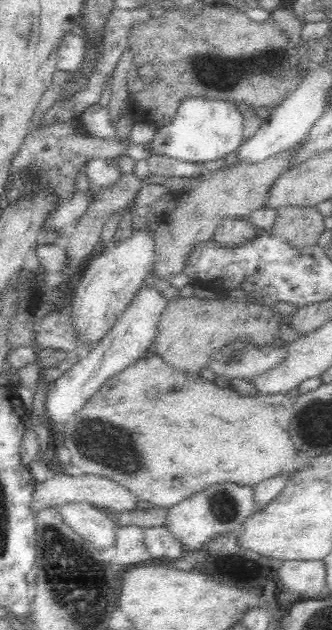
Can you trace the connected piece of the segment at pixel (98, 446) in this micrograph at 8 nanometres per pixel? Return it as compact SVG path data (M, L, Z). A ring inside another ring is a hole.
M153 354L150 357L138 359L132 365L128 365L118 373L108 377L104 385L88 400L88 403L82 409L78 409L74 415L68 417L59 434L62 434L66 439L65 445L71 453L71 462L76 467L80 467L84 474L112 478L114 481L126 485L140 500L149 501L154 506L168 507L168 505L176 505L178 501L193 496L195 493L210 487L210 485L216 485L216 483L232 481L232 483L242 485L242 487L254 488L255 485L266 481L266 479L274 479L274 477L280 477L280 475L292 475L298 469L306 467L306 461L298 459L298 453L301 452L296 451L289 432L291 410L295 399L300 394L299 387L294 387L288 391L278 391L278 393L268 393L266 390L257 389L254 395L242 395L227 383L205 380L198 372L180 369L161 356Z

